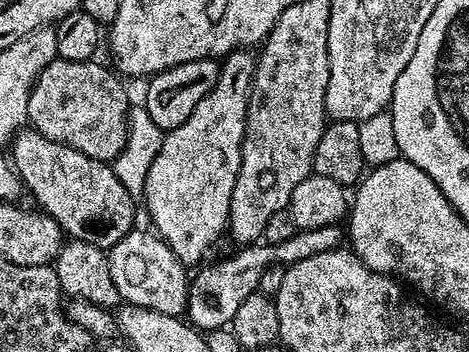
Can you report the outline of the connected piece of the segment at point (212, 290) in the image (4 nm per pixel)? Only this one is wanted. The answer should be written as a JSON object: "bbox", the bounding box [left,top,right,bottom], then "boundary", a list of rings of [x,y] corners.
{"bbox":[187,224,343,331],"boundary":[[[340,224],[314,229],[298,229],[291,239],[283,239],[283,243],[254,243],[248,247],[238,248],[234,257],[225,257],[214,265],[209,265],[196,278],[192,278],[189,287],[189,304],[187,321],[198,331],[224,329],[230,324],[243,304],[247,295],[258,292],[260,276],[271,265],[286,267],[299,263],[299,259],[308,259],[319,251],[331,251],[338,248],[343,241],[343,229]]]}

